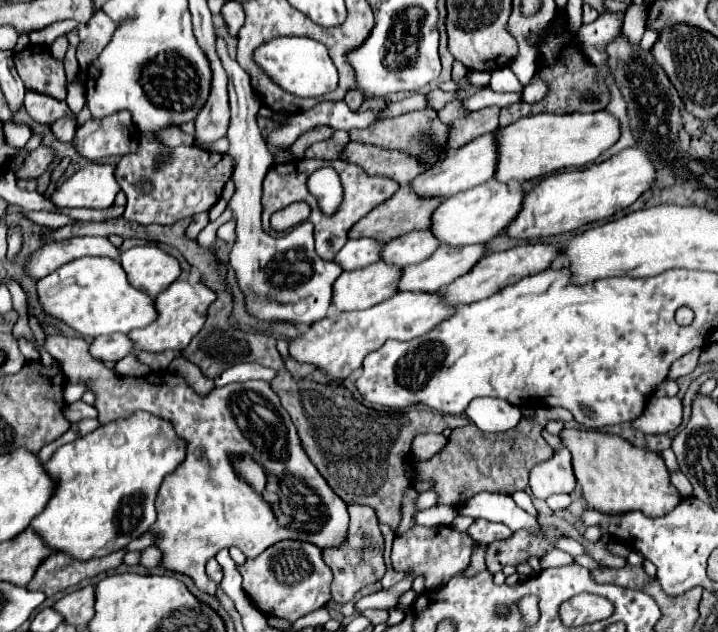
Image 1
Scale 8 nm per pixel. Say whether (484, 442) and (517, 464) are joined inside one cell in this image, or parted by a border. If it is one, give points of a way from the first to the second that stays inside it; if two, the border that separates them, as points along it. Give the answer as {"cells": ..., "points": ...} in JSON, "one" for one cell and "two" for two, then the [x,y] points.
{"cells":"one","points":[[498,460]]}

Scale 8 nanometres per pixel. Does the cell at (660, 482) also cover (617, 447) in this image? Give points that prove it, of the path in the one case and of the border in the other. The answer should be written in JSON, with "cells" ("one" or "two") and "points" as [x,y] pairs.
{"cells":"one","points":[[637,472]]}

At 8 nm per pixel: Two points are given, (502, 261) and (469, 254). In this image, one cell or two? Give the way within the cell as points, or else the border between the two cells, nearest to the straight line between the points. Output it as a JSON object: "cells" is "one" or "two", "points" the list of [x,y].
{"cells":"two","points":[[440,292],[442,289],[448,288],[452,281],[469,273],[472,267],[487,254]]}

